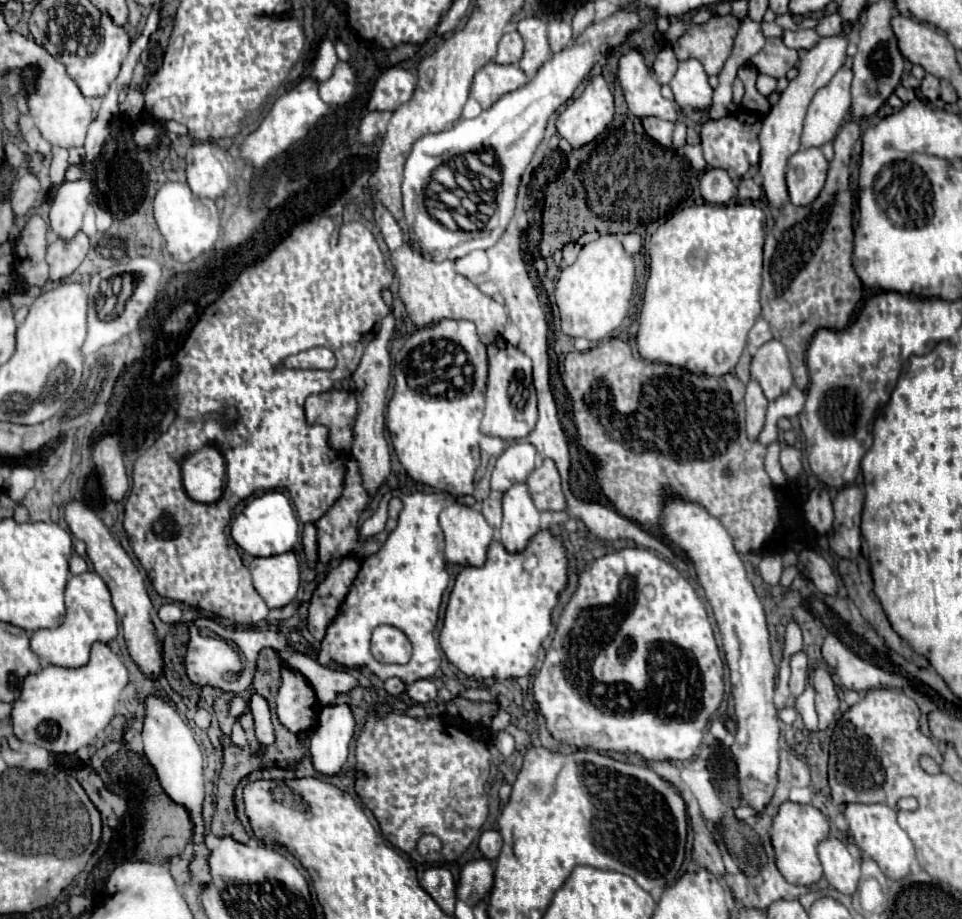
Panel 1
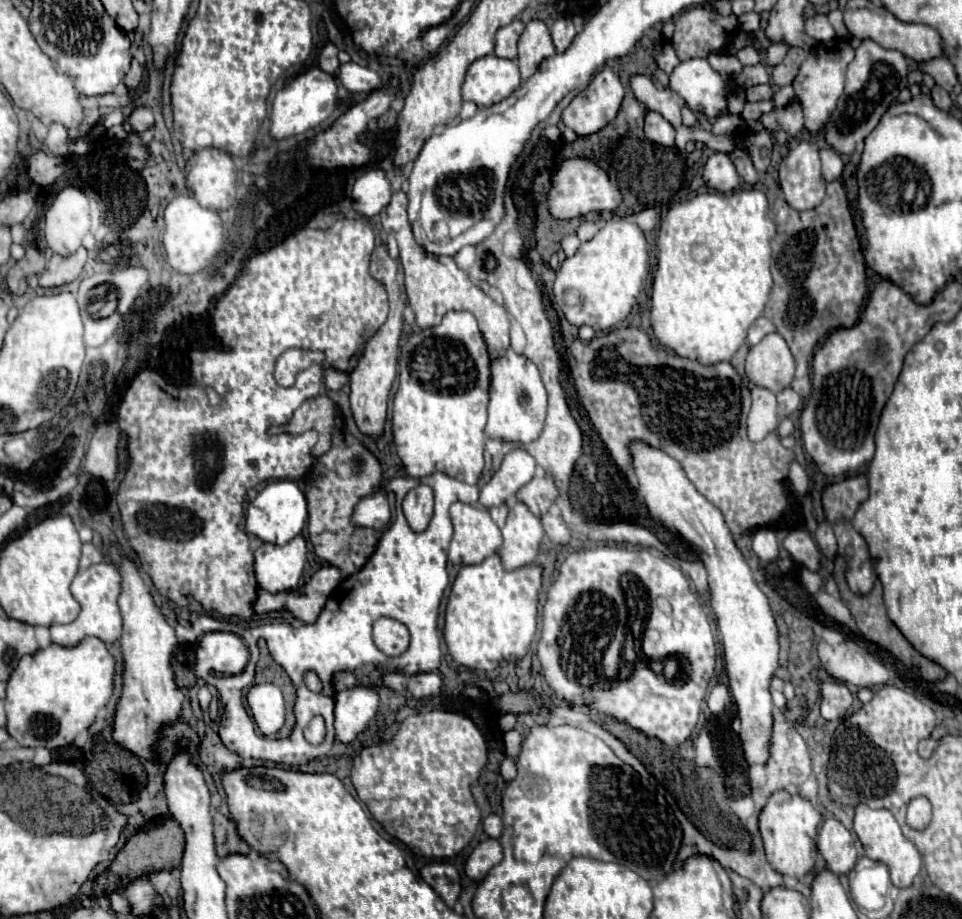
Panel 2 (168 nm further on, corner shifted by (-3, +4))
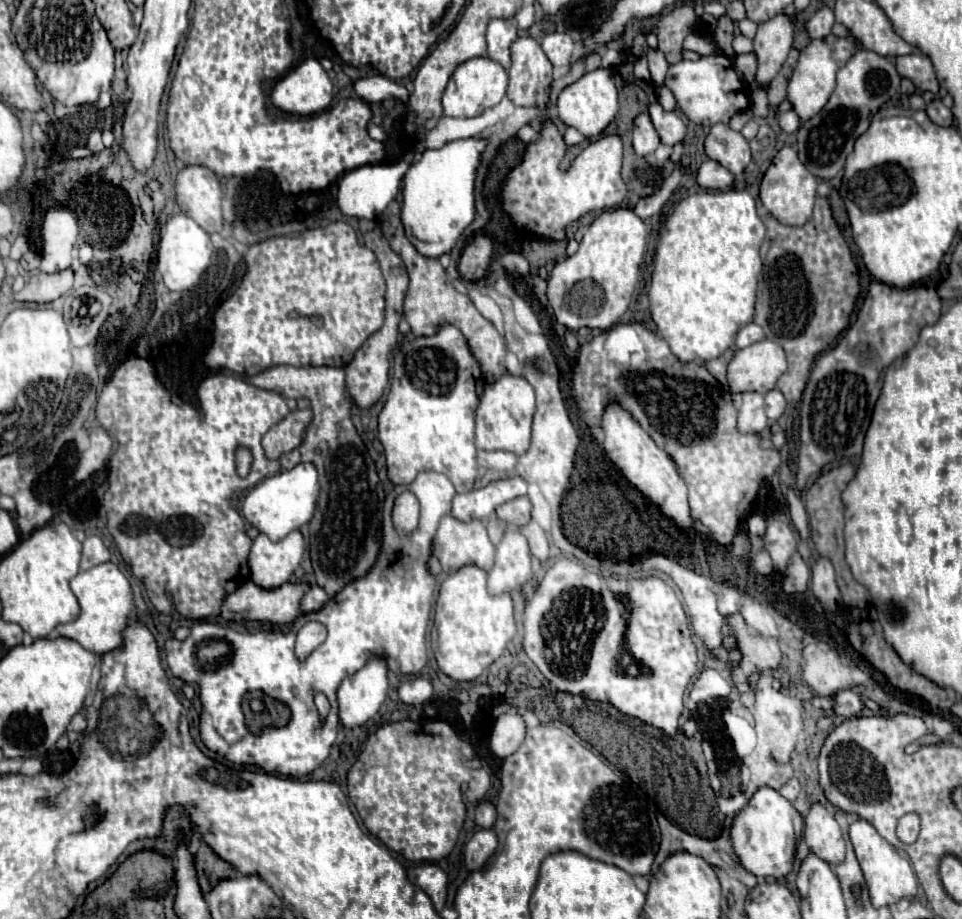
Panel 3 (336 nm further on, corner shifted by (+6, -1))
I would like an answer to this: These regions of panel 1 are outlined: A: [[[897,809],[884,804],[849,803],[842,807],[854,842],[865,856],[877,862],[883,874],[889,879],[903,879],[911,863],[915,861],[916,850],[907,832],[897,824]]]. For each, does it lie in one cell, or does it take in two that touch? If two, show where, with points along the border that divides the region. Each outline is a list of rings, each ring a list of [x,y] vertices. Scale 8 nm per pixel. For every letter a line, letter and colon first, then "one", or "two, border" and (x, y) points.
A: one

